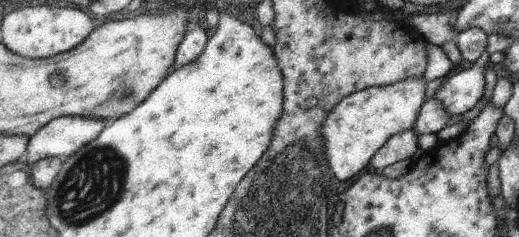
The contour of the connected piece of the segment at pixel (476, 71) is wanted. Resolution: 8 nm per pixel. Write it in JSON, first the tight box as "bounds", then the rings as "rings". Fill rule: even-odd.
{"bounds":[433,50,489,116],"rings":[[[485,50],[472,67],[466,70],[459,69],[450,74],[433,94],[450,116],[470,112],[483,99],[487,62],[489,62],[489,55]]]}

